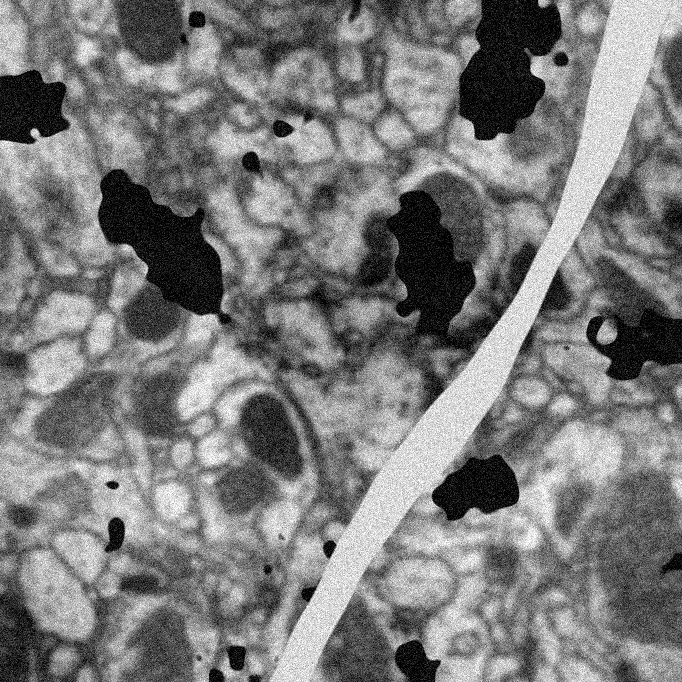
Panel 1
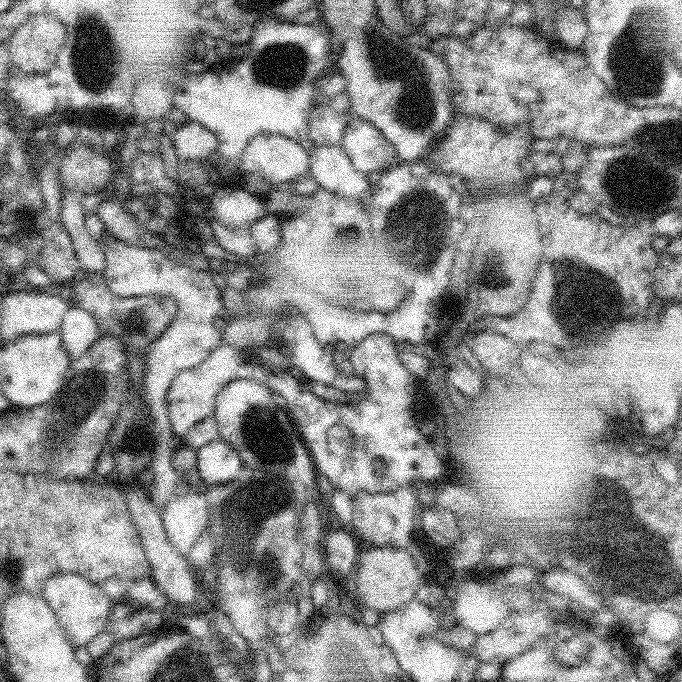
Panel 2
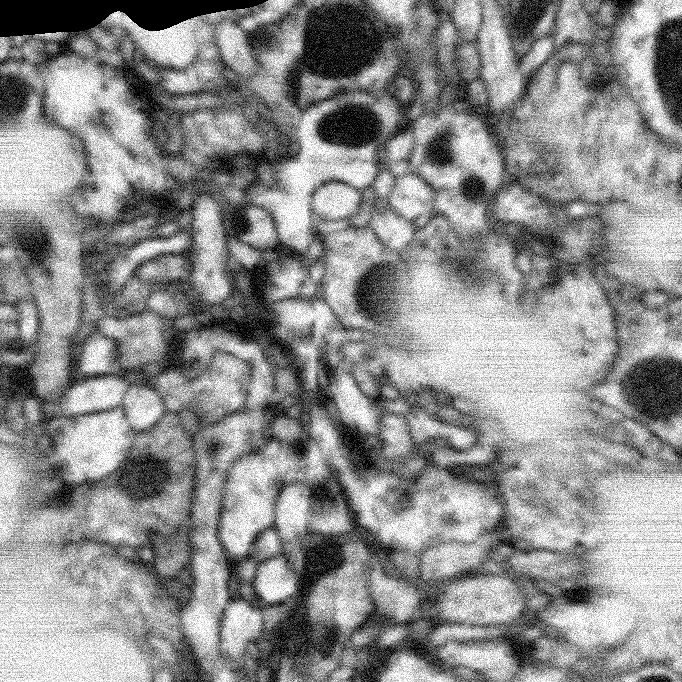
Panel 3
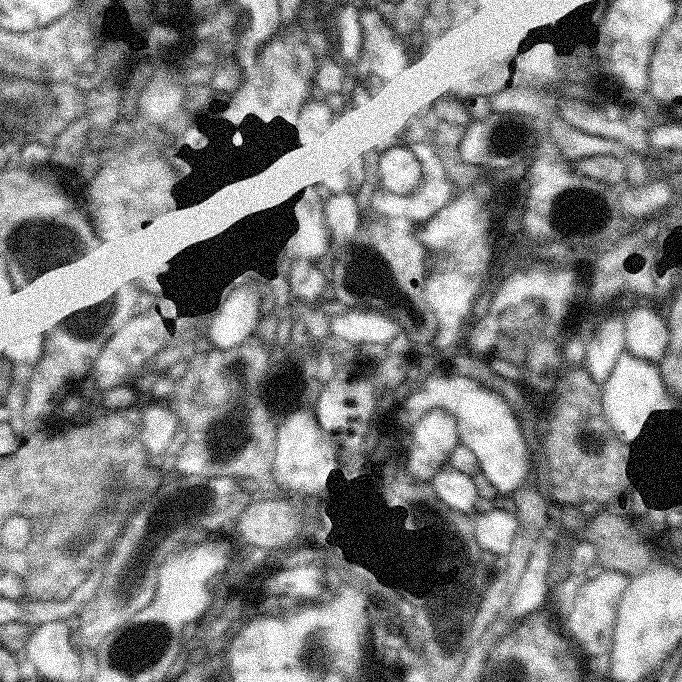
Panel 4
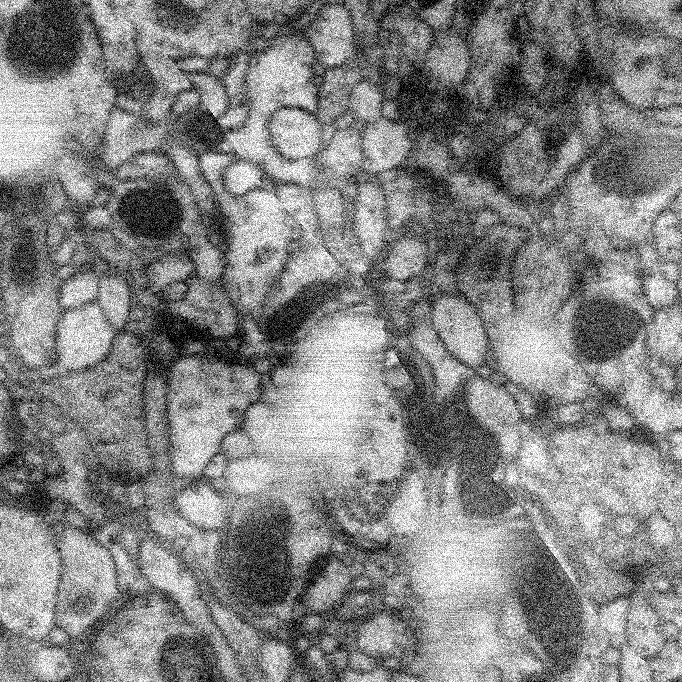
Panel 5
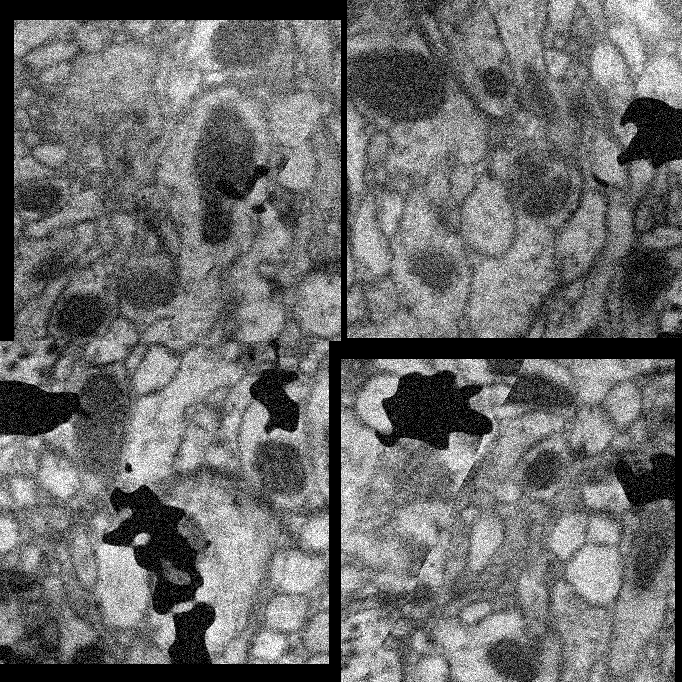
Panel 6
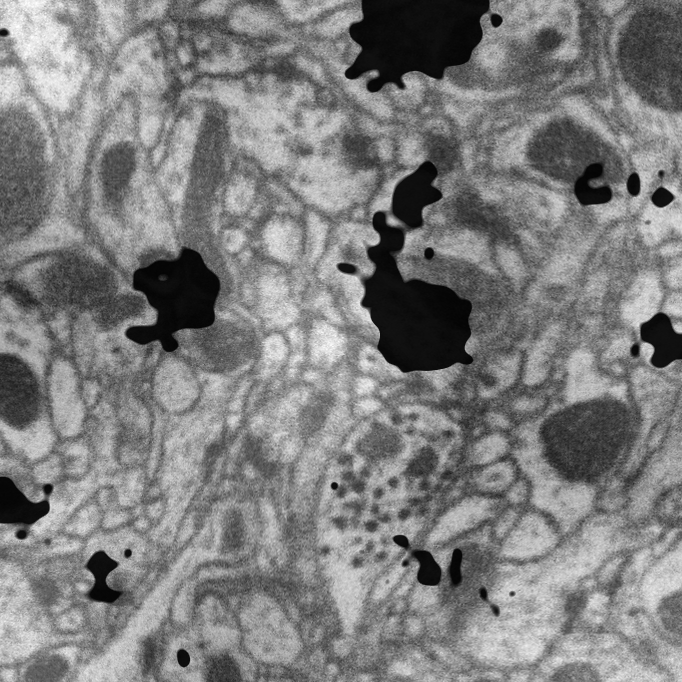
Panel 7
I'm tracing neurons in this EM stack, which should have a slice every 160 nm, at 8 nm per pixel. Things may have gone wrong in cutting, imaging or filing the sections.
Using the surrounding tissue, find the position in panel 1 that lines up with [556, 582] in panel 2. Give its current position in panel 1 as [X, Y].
[579, 609]

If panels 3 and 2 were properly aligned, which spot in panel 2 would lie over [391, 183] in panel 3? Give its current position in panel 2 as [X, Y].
[336, 137]

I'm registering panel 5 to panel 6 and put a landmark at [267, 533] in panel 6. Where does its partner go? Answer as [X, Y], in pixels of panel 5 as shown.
[97, 656]

